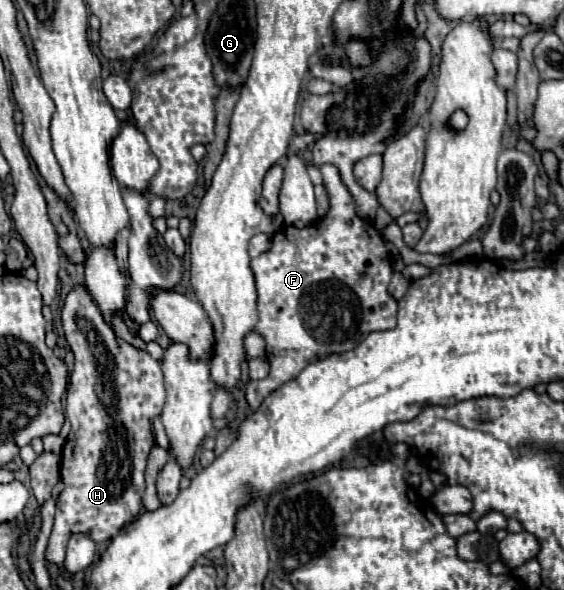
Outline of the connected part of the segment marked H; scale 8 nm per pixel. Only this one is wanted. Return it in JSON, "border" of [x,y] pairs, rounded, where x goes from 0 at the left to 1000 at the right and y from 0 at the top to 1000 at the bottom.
{"border":[[[147,486],[126,490],[112,517],[108,541],[115,575],[133,602],[133,625],[122,639],[115,693],[126,714],[126,734],[108,764],[108,815],[115,825],[101,842],[98,890],[80,937],[80,944],[101,958],[115,951],[119,917],[129,903],[151,903],[168,920],[190,917],[204,910],[218,890],[225,890],[246,873],[254,859],[250,846],[257,836],[257,788],[264,764],[275,754],[275,734],[268,727],[268,717],[278,703],[285,703],[293,683],[293,656],[282,612],[275,612],[261,595],[239,592],[236,585],[207,571],[200,558],[183,544],[172,517]]]}

